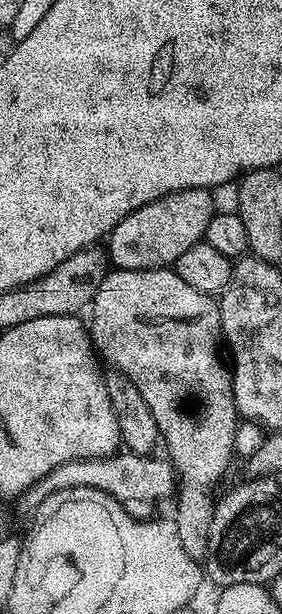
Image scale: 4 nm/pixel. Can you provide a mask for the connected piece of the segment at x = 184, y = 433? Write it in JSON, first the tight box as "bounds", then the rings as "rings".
{"bounds":[90,267,238,561],"rings":[[[155,267],[149,271],[121,271],[119,269],[109,270],[102,285],[94,293],[90,304],[92,311],[92,323],[90,319],[90,334],[92,337],[92,346],[96,348],[101,358],[106,357],[117,370],[123,372],[134,385],[138,385],[138,393],[150,405],[150,413],[154,413],[154,421],[160,430],[162,447],[165,447],[167,458],[170,460],[173,468],[182,476],[182,491],[184,487],[184,496],[180,499],[180,504],[176,507],[174,522],[178,529],[178,537],[182,541],[182,549],[186,549],[186,554],[191,559],[204,561],[208,558],[208,542],[210,541],[210,525],[216,512],[216,503],[212,499],[212,486],[223,477],[228,471],[228,462],[234,459],[234,433],[238,422],[238,412],[236,402],[234,401],[234,385],[232,384],[232,373],[227,362],[220,360],[220,347],[222,351],[222,336],[220,333],[220,304],[213,296],[202,293],[198,289],[193,289],[178,277],[174,269],[166,267]]]}

